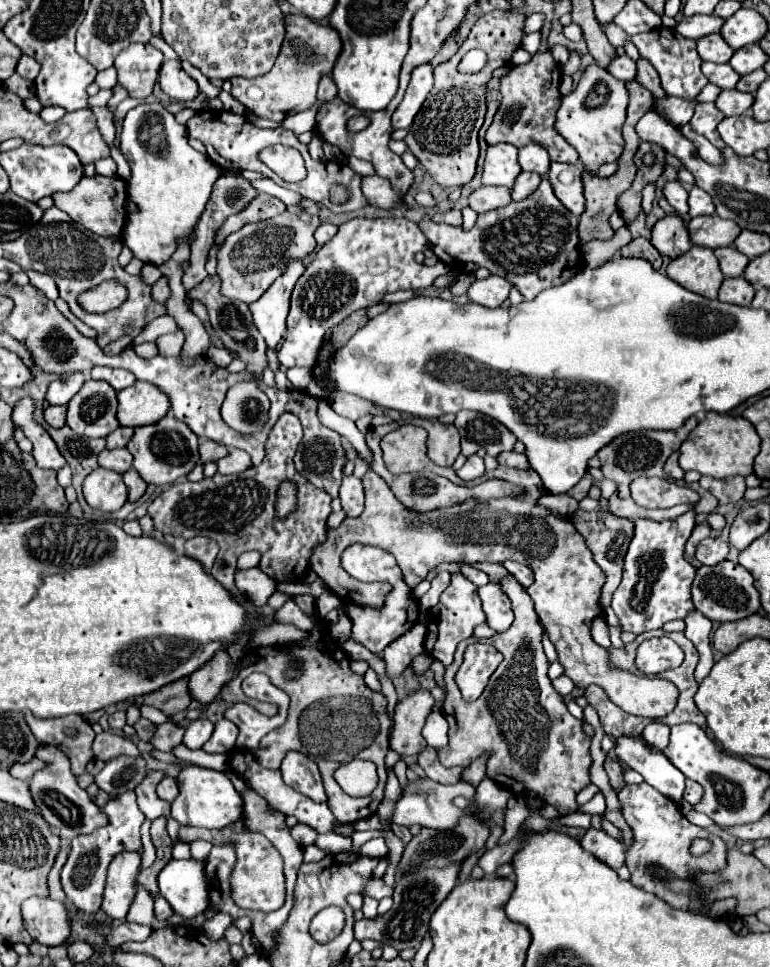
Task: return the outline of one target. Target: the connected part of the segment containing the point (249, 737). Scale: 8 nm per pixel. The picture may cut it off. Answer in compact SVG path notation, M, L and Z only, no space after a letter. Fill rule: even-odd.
M238 702L234 706L230 706L226 712L224 712L224 718L228 718L230 722L234 722L240 730L238 734L238 740L236 740L236 746L242 748L242 750L256 750L258 748L258 742L276 726L276 722L284 722L286 716L282 718L280 714L268 718L260 712L256 712L252 706L244 704L244 702Z

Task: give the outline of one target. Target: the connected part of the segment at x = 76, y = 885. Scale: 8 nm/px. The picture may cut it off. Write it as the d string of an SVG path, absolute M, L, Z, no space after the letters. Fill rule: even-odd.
M124 792L116 800L110 800L102 814L106 814L108 824L102 828L96 828L88 836L76 836L72 840L72 850L68 854L68 860L60 872L62 888L66 892L66 898L76 906L76 910L100 910L102 906L102 892L106 886L106 868L112 862L116 854L124 851L138 851L140 844L140 824L144 822L144 816L136 804L134 792Z

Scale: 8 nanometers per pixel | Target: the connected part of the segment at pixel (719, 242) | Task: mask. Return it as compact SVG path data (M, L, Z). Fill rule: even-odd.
M712 214L712 216L692 218L688 222L688 232L690 232L692 244L714 250L714 248L730 246L738 238L740 226L734 224L732 220L724 220L716 214Z

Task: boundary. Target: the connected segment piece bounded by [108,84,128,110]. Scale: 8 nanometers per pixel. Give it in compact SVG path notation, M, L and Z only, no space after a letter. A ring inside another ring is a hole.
M116 84L114 88L112 88L112 98L108 100L108 108L110 110L114 110L122 100L126 100L128 98L128 92L126 92L126 88L122 88L120 84Z

